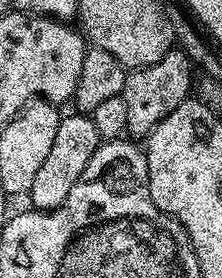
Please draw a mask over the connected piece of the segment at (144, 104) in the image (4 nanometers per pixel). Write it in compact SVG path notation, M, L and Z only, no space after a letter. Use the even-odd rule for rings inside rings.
M172 49L148 67L136 67L130 72L123 86L123 100L125 101L125 117L127 131L132 136L146 137L162 119L169 117L177 105L181 105L192 94L191 71L193 64L189 56L180 49Z

